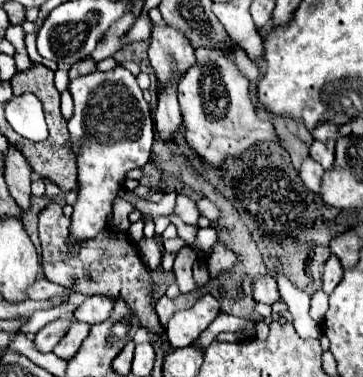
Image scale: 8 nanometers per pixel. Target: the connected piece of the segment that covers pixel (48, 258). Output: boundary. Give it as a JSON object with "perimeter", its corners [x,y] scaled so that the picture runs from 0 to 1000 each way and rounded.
{"perimeter":[[[135,541],[107,568],[107,637],[113,637],[113,700],[118,727],[129,743],[168,753],[179,764],[196,764],[207,775],[223,775],[234,785],[284,780],[300,790],[339,790],[366,833],[383,844],[388,865],[416,875],[433,891],[449,891],[444,859],[433,849],[427,822],[416,817],[416,780],[421,753],[410,737],[410,716],[394,700],[383,668],[361,642],[322,615],[284,610],[267,631],[229,642],[212,663],[185,668],[185,637],[190,637],[190,578],[174,573],[163,541]]]}

